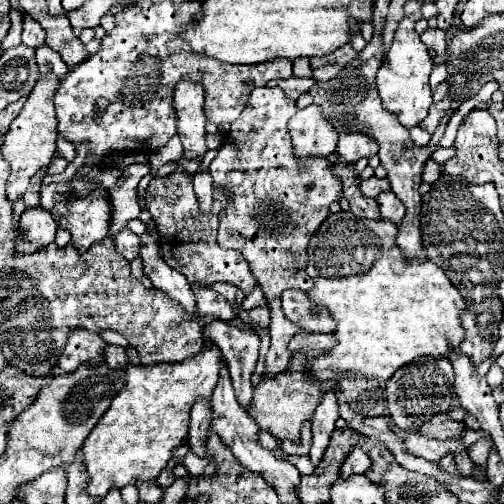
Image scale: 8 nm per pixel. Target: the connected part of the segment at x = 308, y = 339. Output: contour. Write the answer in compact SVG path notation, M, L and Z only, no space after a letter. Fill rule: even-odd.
M301 331L291 339L289 349L293 353L313 353L313 351L329 351L335 347L335 337L331 335L315 335L315 333L307 333Z

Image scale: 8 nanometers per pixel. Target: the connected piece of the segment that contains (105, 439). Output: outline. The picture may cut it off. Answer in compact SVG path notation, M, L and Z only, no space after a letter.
M107 345L105 362L112 369L123 369L125 385L81 447L89 473L87 493L93 497L105 497L111 487L121 489L135 481L157 479L173 459L173 451L187 439L193 403L211 397L219 371L225 365L223 353L217 347L205 349L181 363L137 367L129 363L125 349Z

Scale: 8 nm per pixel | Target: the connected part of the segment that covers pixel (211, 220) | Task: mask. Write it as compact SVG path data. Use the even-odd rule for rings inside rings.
M177 169L171 175L155 177L149 183L147 195L145 195L145 205L147 205L147 211L151 213L151 217L155 219L159 235L165 235L159 239L161 257L173 269L183 273L189 283L197 281L203 285L211 285L217 281L229 281L229 283L237 285L243 293L247 293L247 289L251 289L251 285L255 285L257 281L255 281L255 275L249 271L245 257L239 251L221 249L215 241L217 227L219 227L219 215L227 207L227 201L223 197L225 191L227 189L213 189L213 197L215 197L213 209L209 213L203 213L197 205L191 173Z

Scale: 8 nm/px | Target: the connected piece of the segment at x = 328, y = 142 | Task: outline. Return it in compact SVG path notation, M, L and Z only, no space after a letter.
M319 105L297 109L297 113L289 121L289 135L293 153L299 159L333 155L339 137L333 125L323 119Z

